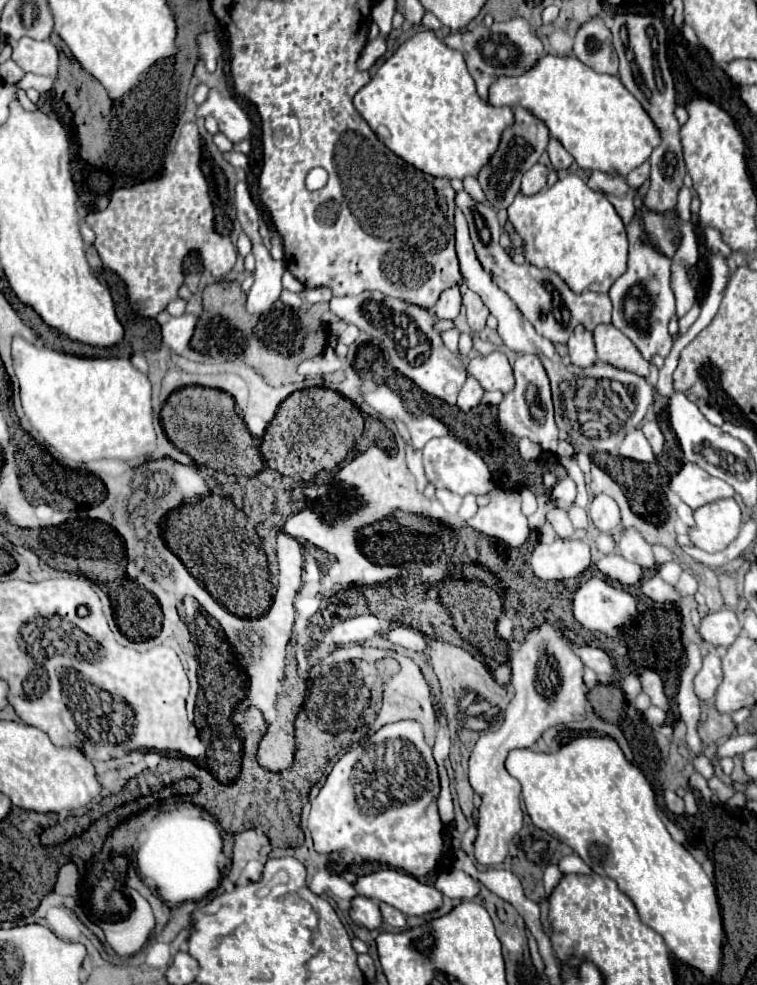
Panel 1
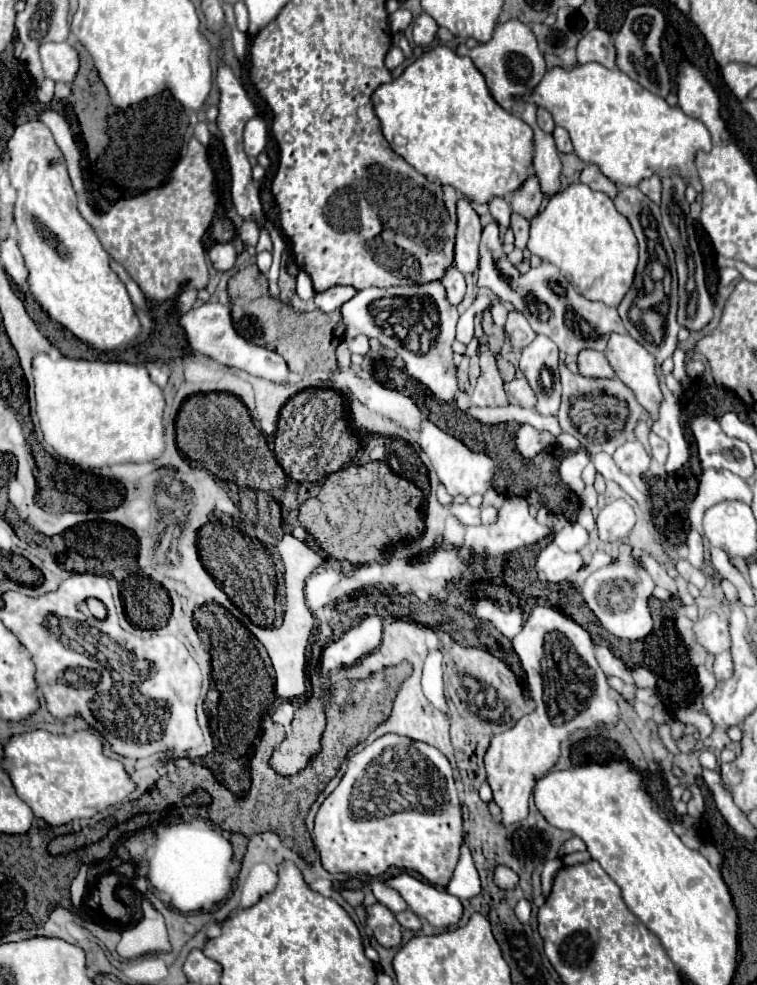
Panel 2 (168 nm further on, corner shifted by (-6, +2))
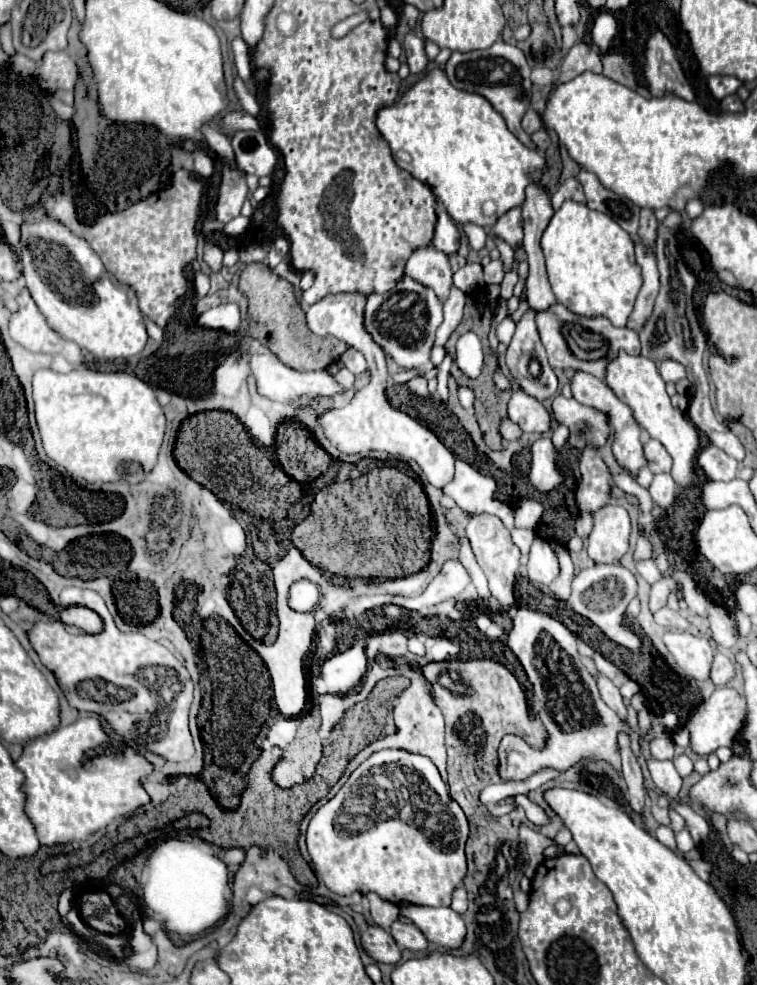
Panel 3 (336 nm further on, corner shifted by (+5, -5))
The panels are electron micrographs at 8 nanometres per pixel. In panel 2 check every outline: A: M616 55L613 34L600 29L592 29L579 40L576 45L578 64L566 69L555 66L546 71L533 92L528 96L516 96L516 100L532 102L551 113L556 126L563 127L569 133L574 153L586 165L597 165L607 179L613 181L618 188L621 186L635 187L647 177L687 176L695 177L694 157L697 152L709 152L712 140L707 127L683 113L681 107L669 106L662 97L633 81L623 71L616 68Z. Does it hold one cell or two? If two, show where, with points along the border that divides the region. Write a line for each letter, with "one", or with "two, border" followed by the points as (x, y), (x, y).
A: two, border (578, 64), (596, 61), (609, 68), (615, 68)

